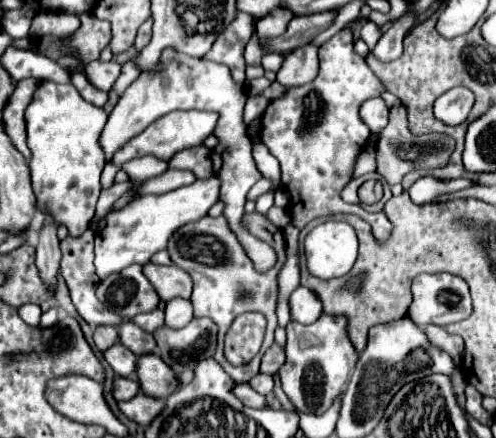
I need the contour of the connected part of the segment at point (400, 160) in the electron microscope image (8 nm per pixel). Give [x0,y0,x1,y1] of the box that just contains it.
[377,105,455,185]

